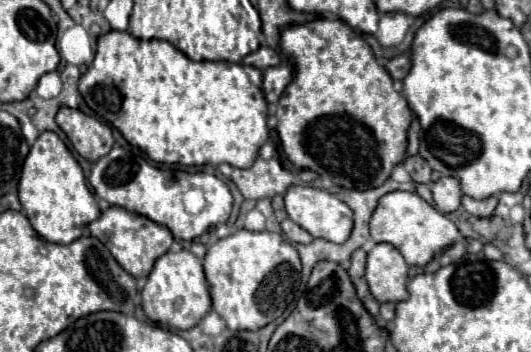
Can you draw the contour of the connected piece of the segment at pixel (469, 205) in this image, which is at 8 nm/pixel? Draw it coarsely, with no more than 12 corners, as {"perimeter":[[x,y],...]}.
{"perimeter":[[496,196],[486,200],[462,198],[472,216],[490,216],[498,204]]}

